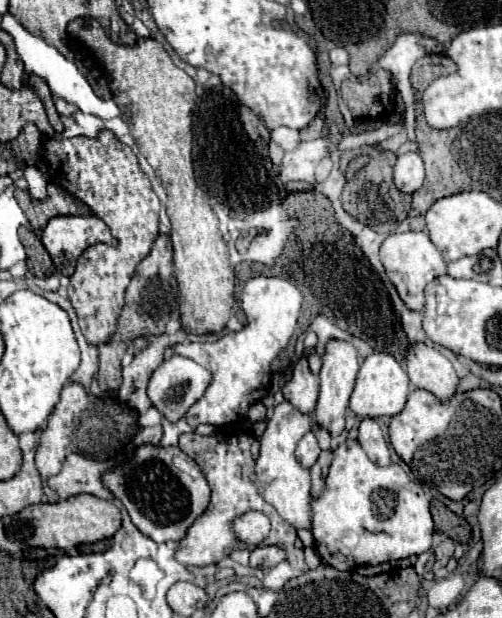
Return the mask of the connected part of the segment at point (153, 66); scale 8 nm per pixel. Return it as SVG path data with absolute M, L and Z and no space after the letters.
M75 19L69 23L67 31L93 49L95 57L103 63L113 95L117 97L119 93L125 93L131 99L131 107L125 107L129 113L129 123L124 121L122 111L121 115L109 117L109 121L87 115L83 111L77 111L71 117L61 117L61 121L65 123L65 127L81 127L81 135L87 137L95 137L99 129L107 127L117 135L119 141L127 143L137 153L141 167L151 179L153 191L157 193L161 203L165 205L169 197L167 215L171 219L173 267L179 286L183 329L195 335L221 333L235 305L235 275L229 265L229 249L225 241L235 242L236 248L240 249L237 251L243 254L249 247L253 229L252 223L246 222L245 211L232 213L223 202L211 195L207 197L207 193L201 191L195 181L191 163L191 111L195 105L195 81L171 61L169 53L155 39L139 39L133 47L117 45L105 35L95 19Z

